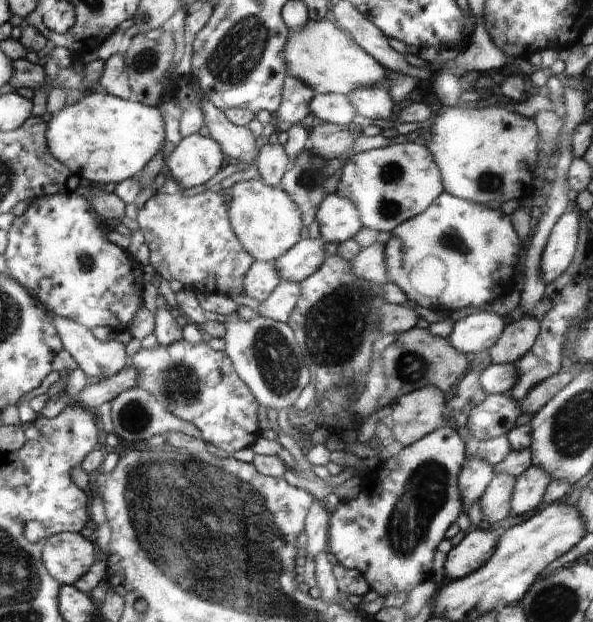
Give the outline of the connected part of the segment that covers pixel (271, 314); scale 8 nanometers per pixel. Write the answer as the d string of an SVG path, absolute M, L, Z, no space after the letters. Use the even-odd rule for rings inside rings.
M281 281L272 295L259 304L258 315L285 323L291 319L291 313L295 311L299 297L300 284Z

